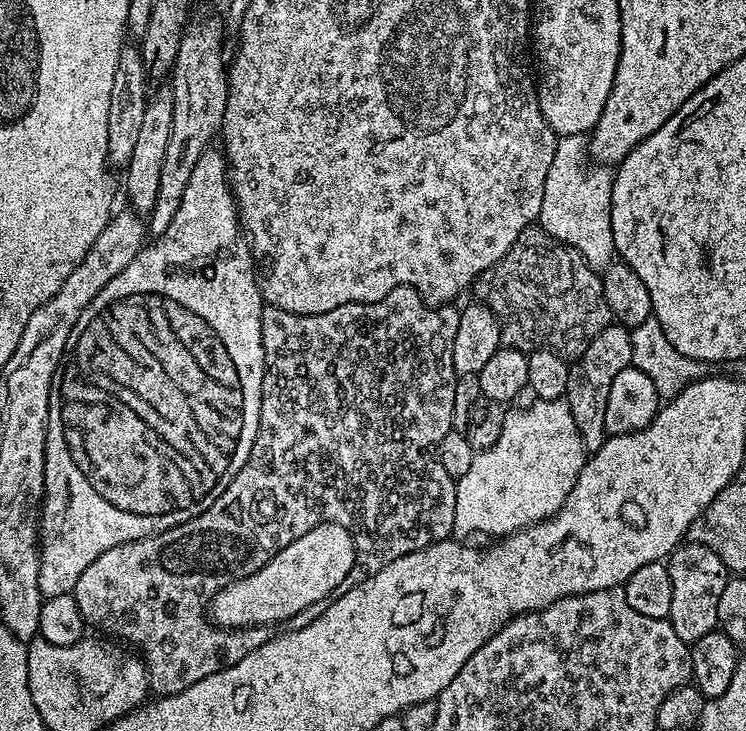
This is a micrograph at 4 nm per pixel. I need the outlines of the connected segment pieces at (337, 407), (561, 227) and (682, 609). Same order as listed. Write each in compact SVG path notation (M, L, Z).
M403 284L394 290L390 290L390 294L386 294L386 298L382 298L373 304L347 304L346 306L338 306L338 310L326 310L322 314L314 315L298 315L293 312L287 312L281 308L266 306L262 312L262 342L264 352L264 372L262 378L262 398L260 399L260 429L256 435L254 446L250 450L250 454L246 458L246 462L242 466L242 470L238 470L238 474L230 482L230 486L226 486L226 490L218 498L218 502L214 502L214 506L210 506L210 510L206 510L201 516L193 516L184 524L179 524L173 528L168 528L164 532L158 532L155 536L148 536L145 540L135 540L129 544L122 546L114 546L110 550L106 550L101 556L96 556L94 562L90 562L90 566L86 566L86 570L82 570L82 578L78 578L74 595L78 602L78 610L82 614L85 625L101 628L102 631L117 632L121 636L119 639L125 645L131 646L144 661L145 668L148 669L148 686L149 689L157 697L170 696L172 694L182 694L182 690L186 690L186 686L194 686L194 682L202 682L202 678L210 678L210 674L218 674L218 670L234 666L236 662L242 662L242 658L246 658L248 654L254 650L258 650L260 646L265 644L270 638L270 632L267 627L253 626L250 628L242 628L239 630L221 630L214 626L210 619L210 605L212 600L218 595L221 588L225 588L228 584L233 584L235 580L246 578L250 574L254 574L262 566L266 566L266 562L270 562L270 558L277 556L282 549L290 546L290 542L294 542L298 538L302 538L302 534L306 534L310 529L318 527L319 524L333 523L342 526L352 535L352 541L356 547L356 564L350 570L348 580L352 584L360 584L367 576L372 576L378 570L382 570L384 566L390 566L390 562L394 562L396 558L402 558L406 554L410 554L414 550L422 550L431 544L437 544L440 540L447 540L453 535L452 527L454 526L454 506L456 505L456 481L450 478L450 474L446 474L440 459L437 457L437 450L440 448L442 438L446 433L453 431L452 411L454 410L454 390L456 389L457 375L454 370L453 362L453 342L454 334L458 334L458 318L459 311L452 306L429 306L414 289Z
M562 136L556 141L554 162L550 174L546 174L546 190L542 190L539 227L597 270L607 268L616 256L612 233L613 175L611 167L590 159L584 136Z
M691 542L681 543L680 547L667 557L670 570L670 586L674 586L674 598L670 602L668 619L674 626L674 634L682 638L686 645L695 644L702 634L710 634L718 628L718 598L730 579L727 566L706 546Z

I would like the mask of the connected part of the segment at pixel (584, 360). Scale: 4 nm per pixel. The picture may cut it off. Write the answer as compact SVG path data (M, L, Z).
M615 322L608 324L606 330L602 330L602 334L598 334L590 346L586 346L582 355L571 361L564 399L568 401L570 414L574 414L574 426L580 435L580 441L584 443L585 453L594 453L604 445L606 402L610 398L610 385L631 363L631 331Z

